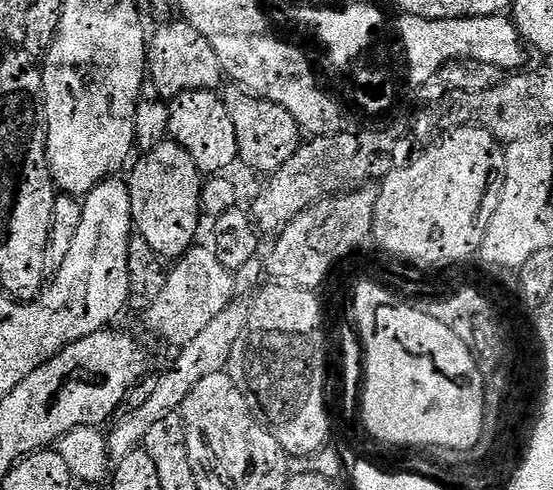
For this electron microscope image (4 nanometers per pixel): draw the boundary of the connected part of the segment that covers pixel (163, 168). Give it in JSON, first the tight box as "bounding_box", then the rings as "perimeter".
{"bounding_box":[128,139,204,262],"perimeter":[[[164,139],[152,149],[151,152],[143,152],[137,157],[138,165],[129,169],[128,187],[130,190],[130,219],[137,235],[143,236],[156,250],[156,254],[167,262],[176,262],[189,248],[195,247],[198,236],[198,223],[204,217],[202,206],[202,190],[204,187],[203,173],[199,172],[196,162],[192,162],[192,154],[184,150],[172,139]]]}

